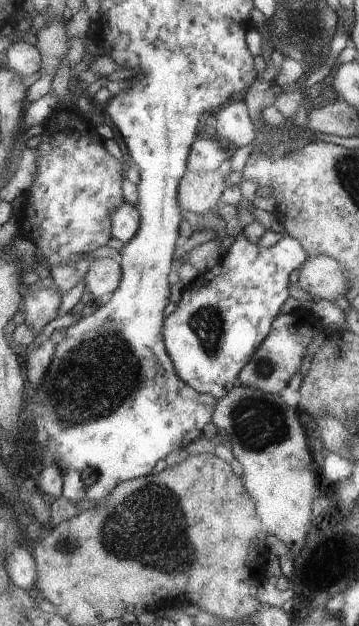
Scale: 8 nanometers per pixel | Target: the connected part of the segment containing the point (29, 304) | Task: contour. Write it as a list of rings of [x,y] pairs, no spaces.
[[[27,287],[24,290],[22,310],[25,313],[25,323],[31,327],[36,335],[46,329],[50,321],[58,317],[59,309],[63,302],[63,295],[60,290],[36,287]]]

